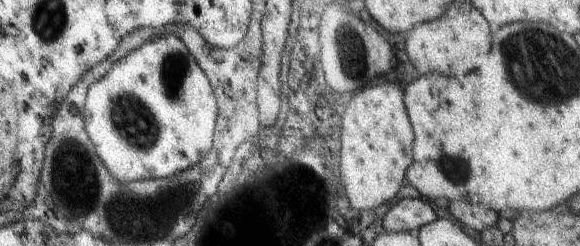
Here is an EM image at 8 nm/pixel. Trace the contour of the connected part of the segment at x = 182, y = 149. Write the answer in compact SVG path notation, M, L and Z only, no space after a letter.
M161 36L145 42L115 62L99 82L89 86L83 106L83 126L93 152L109 176L121 184L131 180L167 178L195 166L211 146L215 116L215 98L207 77L197 68L183 44L173 36Z

